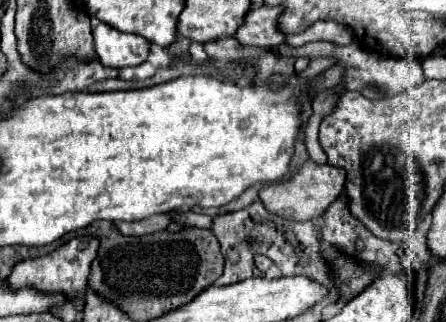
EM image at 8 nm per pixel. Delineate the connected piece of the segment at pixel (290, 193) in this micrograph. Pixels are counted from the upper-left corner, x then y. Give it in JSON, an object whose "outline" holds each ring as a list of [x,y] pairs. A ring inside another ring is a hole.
{"outline":[[[306,160],[290,180],[268,184],[258,192],[258,196],[260,196],[262,204],[266,206],[266,210],[280,216],[280,218],[314,220],[322,212],[326,212],[328,204],[332,204],[340,196],[340,192],[344,190],[344,180],[346,180],[344,170],[334,168],[330,164],[322,166],[322,164],[312,162],[312,160]]]}

